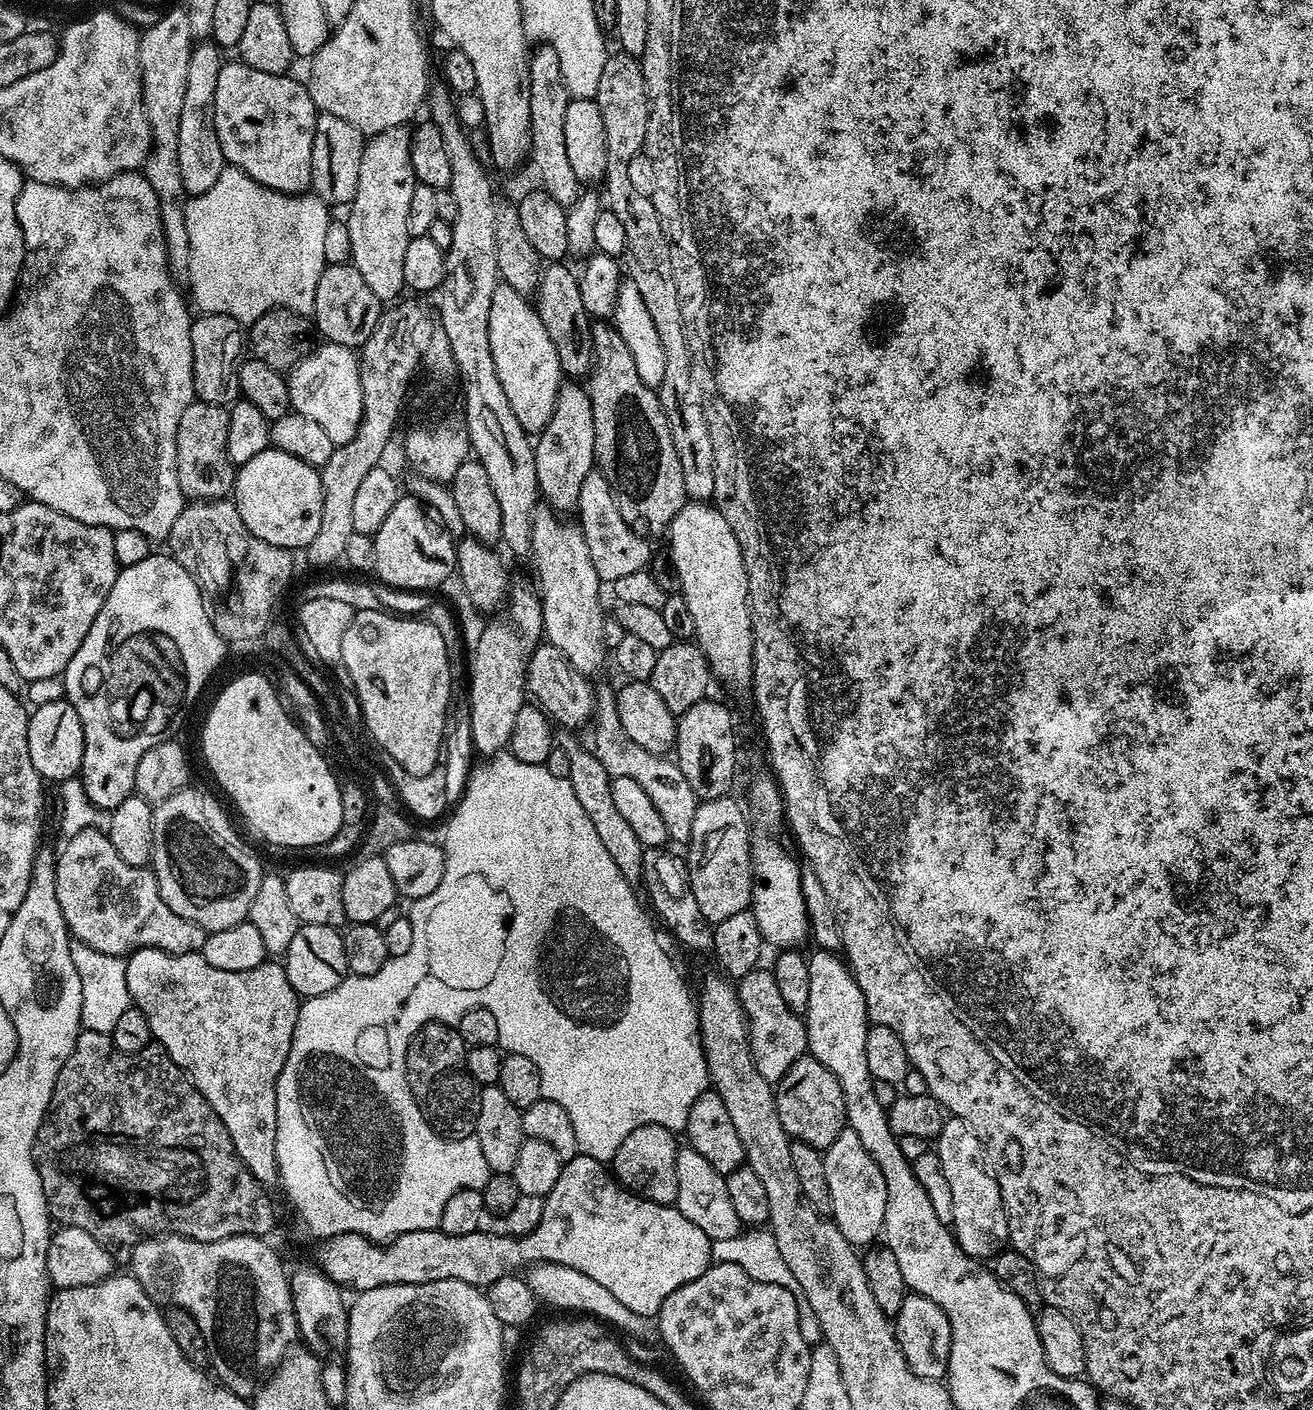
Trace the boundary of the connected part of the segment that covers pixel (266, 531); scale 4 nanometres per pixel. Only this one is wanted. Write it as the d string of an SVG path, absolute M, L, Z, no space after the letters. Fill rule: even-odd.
M269 446L262 450L262 454L254 454L250 462L239 465L234 485L234 503L238 514L242 514L242 522L246 522L246 530L262 538L262 542L289 550L307 549L308 544L314 542L314 534L318 534L318 525L322 522L322 482L319 471L302 462L302 458L294 458L294 454L286 454Z

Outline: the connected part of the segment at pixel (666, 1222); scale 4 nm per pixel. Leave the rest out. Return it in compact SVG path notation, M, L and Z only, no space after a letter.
M579 1154L572 1160L564 1161L562 1174L558 1174L558 1182L554 1182L554 1190L550 1190L550 1194L544 1197L542 1222L538 1222L538 1226L534 1226L534 1230L530 1234L519 1237L513 1244L516 1245L513 1246L512 1252L516 1255L517 1262L524 1264L523 1266L539 1262L541 1264L560 1263L562 1266L573 1267L574 1270L580 1270L587 1277L594 1278L599 1285L603 1285L603 1288L610 1290L610 1293L614 1294L627 1309L651 1318L659 1312L662 1302L666 1302L666 1298L670 1298L670 1294L674 1294L674 1290L678 1290L678 1286L686 1286L686 1282L694 1282L694 1278L698 1278L713 1263L712 1241L706 1234L702 1234L702 1230L698 1230L698 1226L694 1226L694 1222L690 1222L690 1218L686 1218L686 1214L682 1214L671 1204L650 1202L634 1195L617 1181L615 1175L601 1161Z

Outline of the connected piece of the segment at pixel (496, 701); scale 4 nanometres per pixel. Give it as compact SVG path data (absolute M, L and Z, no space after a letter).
M513 583L506 597L507 608L508 620L496 620L481 630L466 681L466 693L471 704L472 746L484 758L491 758L508 748L514 718L526 702L528 660L544 635L540 597L533 589L531 592L524 584Z

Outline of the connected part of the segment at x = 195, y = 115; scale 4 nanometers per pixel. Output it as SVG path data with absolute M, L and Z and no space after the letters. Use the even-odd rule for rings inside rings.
M200 42L193 47L190 66L186 66L186 95L182 101L182 119L178 121L178 170L182 170L182 186L189 197L210 190L226 166L214 130L214 90L222 63L220 55L221 49L215 43Z

